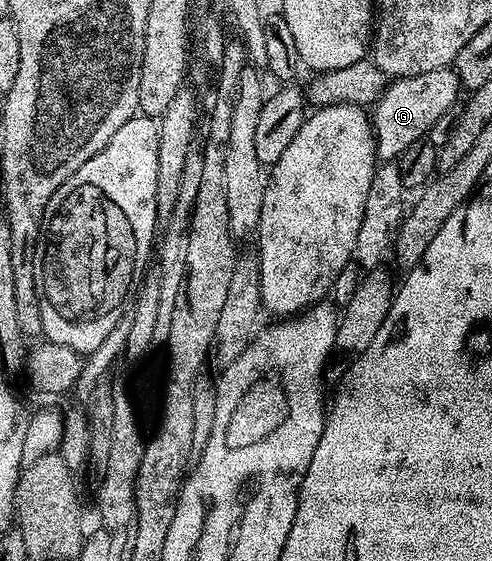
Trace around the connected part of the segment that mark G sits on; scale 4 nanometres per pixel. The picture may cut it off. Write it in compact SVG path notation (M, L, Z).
M451 66L429 70L429 74L392 79L380 94L379 100L374 103L373 111L370 113L371 126L375 130L376 157L383 162L398 161L399 155L405 150L409 150L409 146L413 146L413 142L424 139L430 133L433 122L437 122L437 118L441 118L441 114L445 114L445 110L456 107L455 99L458 98L459 92L461 93L461 85L454 67Z

